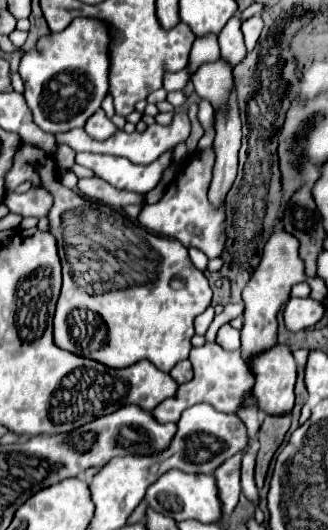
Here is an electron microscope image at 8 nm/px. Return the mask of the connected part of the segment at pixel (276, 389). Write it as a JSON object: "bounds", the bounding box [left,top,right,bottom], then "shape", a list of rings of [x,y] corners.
{"bounds":[255,344,295,416],"shape":[[[277,344],[271,352],[263,352],[255,360],[255,398],[263,414],[285,416],[291,414],[295,394],[295,360],[287,346]]]}

